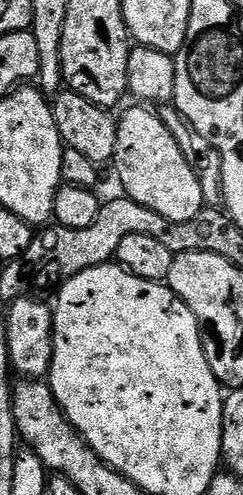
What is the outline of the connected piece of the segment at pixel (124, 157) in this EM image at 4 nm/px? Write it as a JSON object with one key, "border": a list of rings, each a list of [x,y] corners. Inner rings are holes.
{"border":[[[144,106],[132,108],[118,120],[118,146],[114,167],[120,171],[120,184],[124,187],[123,195],[138,202],[174,222],[190,222],[194,214],[206,207],[202,186],[174,134],[166,130],[155,111]]]}

